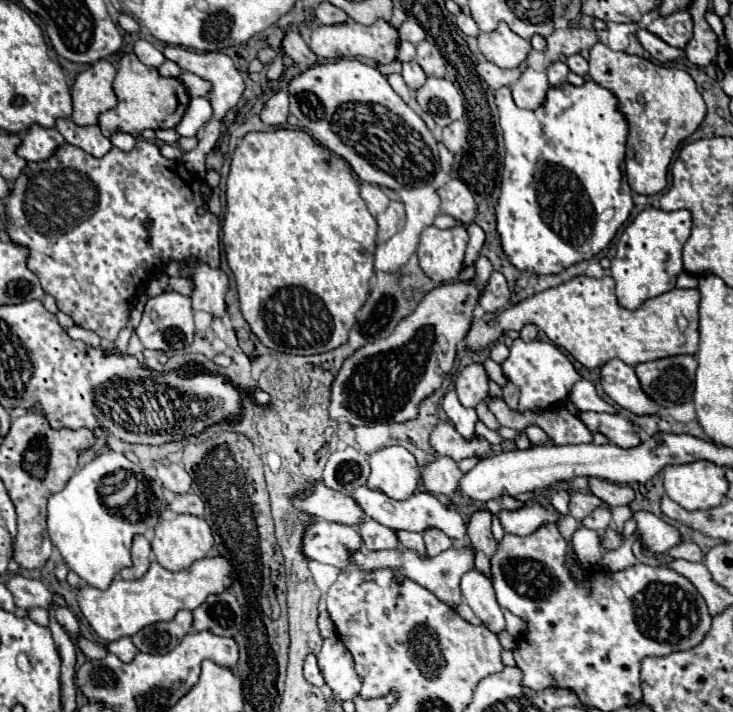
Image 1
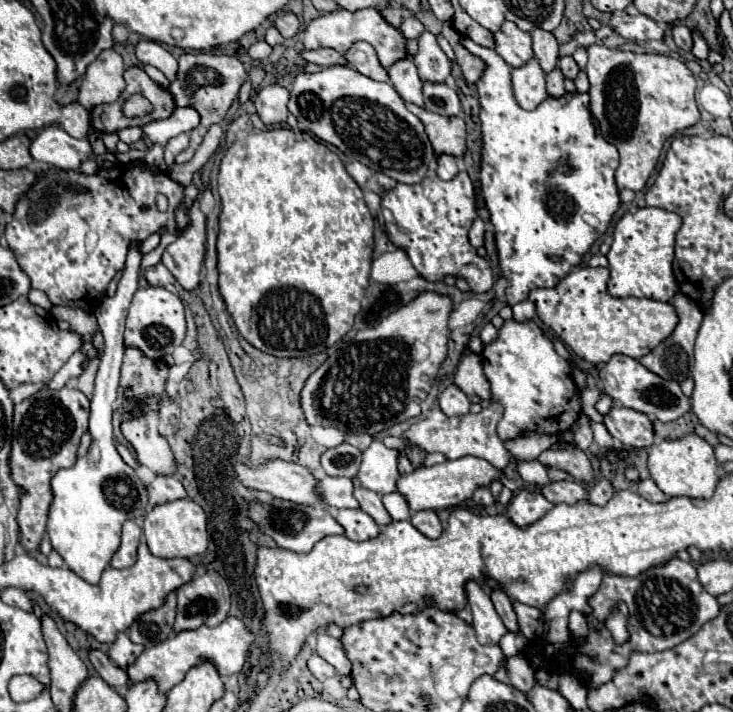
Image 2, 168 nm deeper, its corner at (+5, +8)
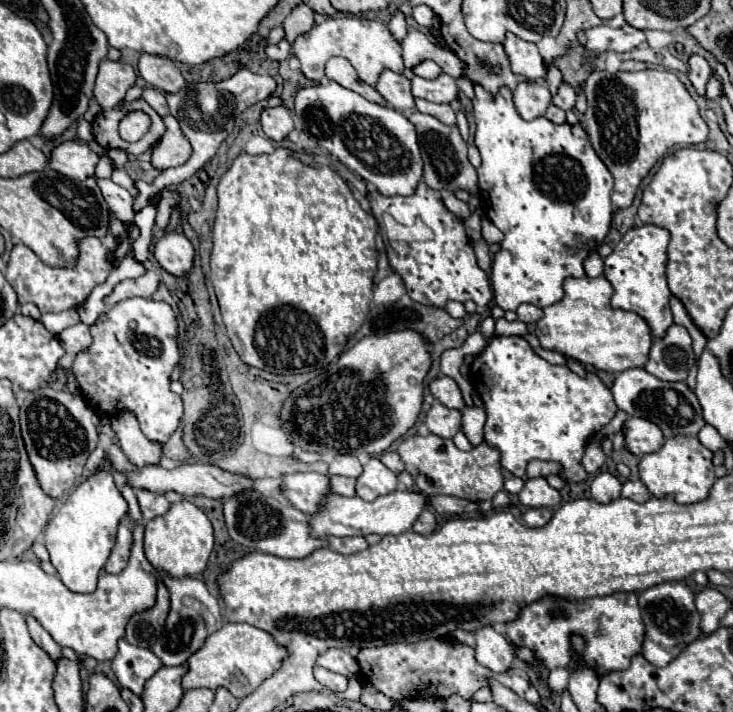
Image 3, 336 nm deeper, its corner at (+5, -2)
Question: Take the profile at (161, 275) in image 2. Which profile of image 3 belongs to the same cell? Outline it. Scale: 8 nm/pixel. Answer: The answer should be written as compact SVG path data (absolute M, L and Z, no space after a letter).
M146 271L138 279L126 279L114 287L114 291L104 299L106 305L114 305L128 297L152 297L160 285L158 271Z

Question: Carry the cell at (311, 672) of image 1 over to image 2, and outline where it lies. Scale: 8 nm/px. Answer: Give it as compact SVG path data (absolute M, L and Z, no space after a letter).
M316 653L310 655L310 659L308 659L308 669L310 669L312 675L314 675L316 679L320 679L320 681L336 675L336 669L334 669L330 663L326 663L326 661L324 661L320 655L316 655Z

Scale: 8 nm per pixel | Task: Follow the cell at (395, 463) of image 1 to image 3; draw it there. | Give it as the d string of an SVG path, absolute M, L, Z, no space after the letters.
M372 457L364 465L364 473L358 477L358 483L356 483L358 497L366 501L374 501L380 495L388 495L396 489L398 489L396 475L378 457Z

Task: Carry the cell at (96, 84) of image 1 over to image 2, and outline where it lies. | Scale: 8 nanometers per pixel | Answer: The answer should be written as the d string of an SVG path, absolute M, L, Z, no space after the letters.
M114 49L102 51L86 69L78 93L78 103L86 109L92 109L94 105L116 101L124 91L124 71L124 61Z

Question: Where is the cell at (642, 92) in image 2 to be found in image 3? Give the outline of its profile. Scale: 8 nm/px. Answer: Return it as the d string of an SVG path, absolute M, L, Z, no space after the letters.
M644 69L644 71L592 71L586 79L584 93L588 97L588 109L584 113L586 131L596 155L604 161L614 177L612 203L618 209L626 209L632 205L634 195L638 191L640 181L648 175L648 171L676 145L698 145L708 137L708 127L700 117L698 105L686 85L678 79L676 73L666 69Z

